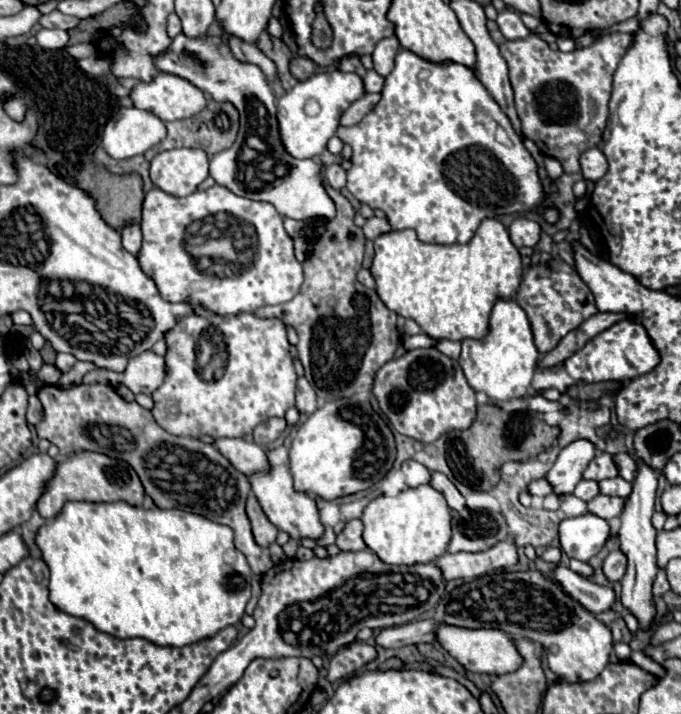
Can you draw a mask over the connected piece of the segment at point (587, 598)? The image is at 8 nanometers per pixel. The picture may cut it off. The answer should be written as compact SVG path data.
M556 568L552 572L552 578L564 588L566 594L570 594L574 600L578 600L592 614L608 612L616 602L616 592L610 584L608 586L594 584L594 582L578 576L572 570L568 570L568 576L566 576L566 572L562 572L560 568Z

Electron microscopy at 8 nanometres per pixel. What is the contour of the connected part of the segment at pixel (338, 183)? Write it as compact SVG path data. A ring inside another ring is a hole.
M332 164L326 168L324 172L324 178L328 180L328 184L334 188L334 190L342 190L346 186L346 172L340 168L340 164Z

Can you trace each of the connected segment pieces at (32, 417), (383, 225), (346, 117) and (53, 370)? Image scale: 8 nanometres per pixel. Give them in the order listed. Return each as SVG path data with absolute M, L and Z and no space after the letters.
M30 396L30 406L28 406L28 414L26 414L28 422L30 424L38 424L42 420L42 416L44 416L44 412L42 412L40 400L36 396Z
M372 216L372 218L366 220L366 224L364 224L362 230L364 230L364 236L366 236L368 240L374 240L376 236L390 232L392 228L390 228L390 224L388 224L386 218L376 218L376 216Z
M366 94L360 100L352 102L350 108L342 114L342 120L340 120L342 126L354 126L354 124L358 124L378 104L378 100L380 100L380 94Z
M44 364L42 370L38 372L38 376L46 382L46 384L56 384L58 378L60 378L60 370L56 366L50 366L50 364Z

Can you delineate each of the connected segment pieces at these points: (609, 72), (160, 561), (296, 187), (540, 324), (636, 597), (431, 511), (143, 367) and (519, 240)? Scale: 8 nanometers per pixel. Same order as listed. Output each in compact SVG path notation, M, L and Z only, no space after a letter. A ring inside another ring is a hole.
M616 32L600 36L588 48L576 48L568 54L550 50L550 46L534 34L500 44L500 54L510 68L516 112L522 120L524 136L530 138L544 156L556 158L566 174L580 172L580 154L598 146L602 140L608 122L612 76L630 42L630 34Z
M66 502L62 512L54 518L48 520L36 536L36 544L42 550L42 558L50 568L50 600L56 604L62 612L68 612L72 616L80 616L82 620L88 620L94 624L100 632L106 632L116 638L144 638L156 646L188 646L194 642L200 642L204 638L212 638L216 632L224 630L226 626L238 624L246 602L250 600L250 580L252 580L252 570L248 568L248 562L244 560L242 552L236 552L234 546L234 532L232 528L224 524L216 524L200 514L184 512L184 510L144 510L130 506L126 502L112 502L112 504L94 504L94 502Z
M178 34L172 44L168 46L166 52L162 52L160 56L156 56L154 60L156 68L168 74L176 74L180 78L186 78L188 82L192 82L194 86L198 86L200 90L212 94L214 100L218 102L232 102L236 106L236 110L240 112L240 132L236 142L232 144L232 148L218 152L212 160L210 160L210 176L216 180L218 186L228 188L230 192L234 192L236 196L244 196L250 200L260 200L260 202L268 202L276 208L276 212L280 212L280 216L284 218L292 218L292 220L300 220L300 222L330 222L336 216L336 206L332 202L332 198L328 196L324 184L322 184L322 164L306 158L306 160L298 160L288 156L280 134L278 134L278 122L276 122L276 98L266 82L266 76L262 74L262 70L254 64L242 64L234 58L234 54L230 52L228 44L222 42L220 36L216 34L206 34L200 38L186 38L184 34Z
M552 260L548 264L532 266L526 272L526 276L518 288L516 302L528 314L532 334L534 334L534 344L540 354L556 348L556 344L570 330L576 330L584 320L588 320L592 314L598 312L590 288L580 280L578 272L562 260L560 262Z
M638 460L638 474L632 482L632 494L626 500L626 506L620 514L622 528L618 532L620 538L620 550L628 556L628 568L622 578L622 592L620 602L622 606L636 616L642 630L652 630L656 622L656 608L654 608L654 596L652 596L652 584L656 580L658 564L656 564L656 530L650 522L654 514L654 498L656 498L656 470L646 466L642 460Z
M422 484L416 488L408 488L398 496L378 496L374 498L361 517L364 524L364 542L366 546L380 556L386 564L426 564L434 562L446 552L450 542L450 524L452 514L450 508L432 486Z
M152 350L134 356L128 368L122 374L114 374L108 370L90 370L84 376L86 384L124 384L134 394L144 392L152 394L164 382L164 358L154 354Z
M518 216L510 228L508 228L508 234L510 234L510 240L516 248L522 248L522 246L536 246L538 240L540 240L540 224L530 220L530 218L524 218L524 216Z

